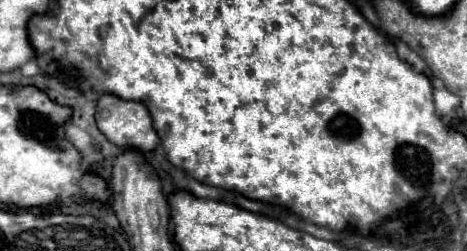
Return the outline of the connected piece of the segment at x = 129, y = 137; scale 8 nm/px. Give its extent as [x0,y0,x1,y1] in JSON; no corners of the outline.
[95,94,159,152]

